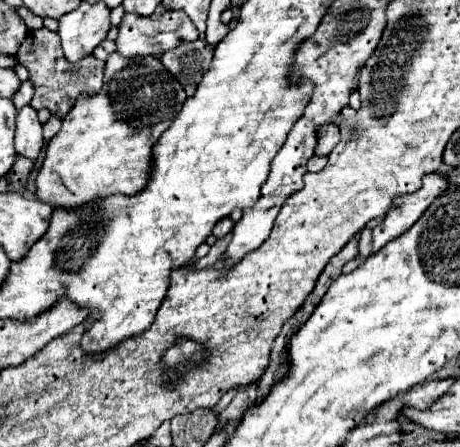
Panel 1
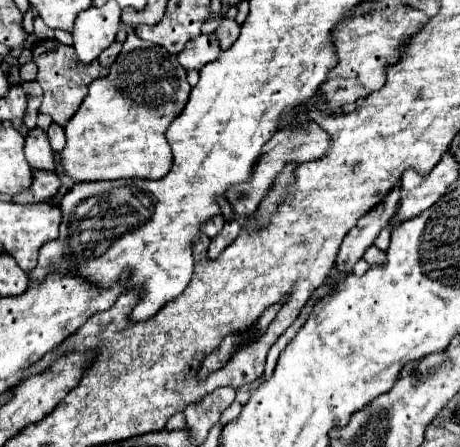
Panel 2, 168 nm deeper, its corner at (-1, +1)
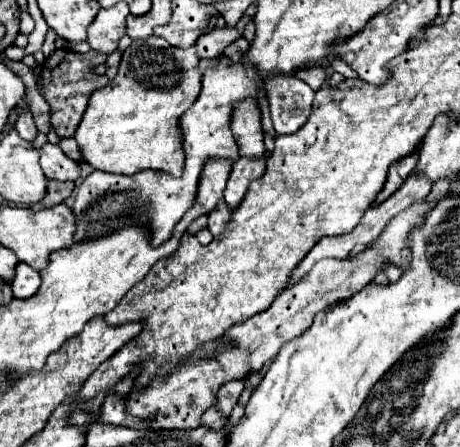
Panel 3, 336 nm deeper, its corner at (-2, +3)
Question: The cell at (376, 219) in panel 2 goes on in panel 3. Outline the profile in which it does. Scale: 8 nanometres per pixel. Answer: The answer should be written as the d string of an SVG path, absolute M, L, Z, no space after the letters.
M417 153L411 155L411 157L405 157L403 161L397 161L397 163L391 165L391 169L389 169L389 177L387 177L387 183L385 183L385 187L381 189L381 193L377 195L375 205L383 203L389 195L393 195L393 193L395 193L395 191L405 183L405 179L413 173L415 159L417 159Z

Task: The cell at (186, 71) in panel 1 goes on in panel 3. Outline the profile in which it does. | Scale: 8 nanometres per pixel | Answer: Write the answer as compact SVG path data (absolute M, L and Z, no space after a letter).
M239 21L235 27L213 27L211 31L203 33L197 43L195 43L195 49L197 49L197 57L199 59L213 59L213 57L219 57L223 53L223 49L233 43L237 37L243 35L243 27L245 27L245 21Z

